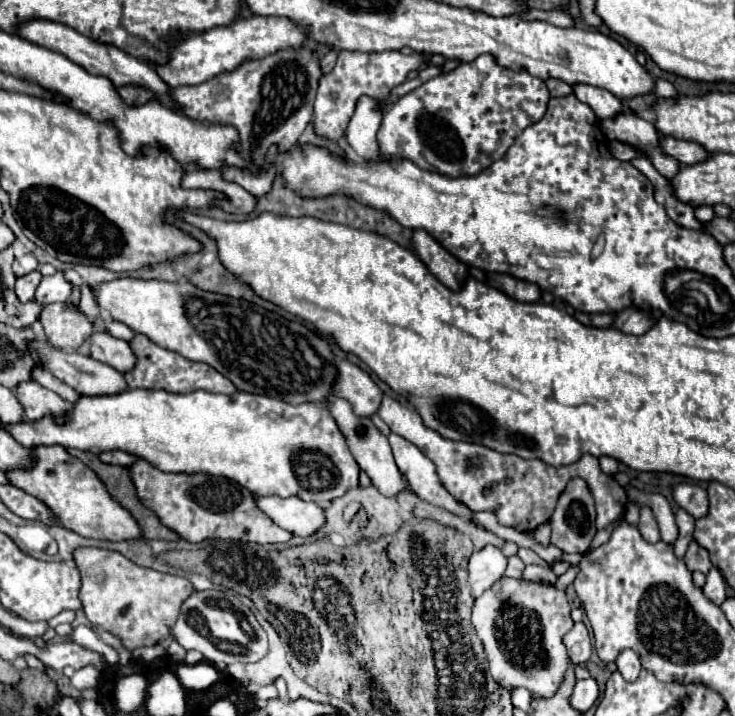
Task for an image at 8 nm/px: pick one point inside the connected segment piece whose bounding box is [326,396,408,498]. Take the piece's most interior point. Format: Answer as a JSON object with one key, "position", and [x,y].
{"position":[370,448]}

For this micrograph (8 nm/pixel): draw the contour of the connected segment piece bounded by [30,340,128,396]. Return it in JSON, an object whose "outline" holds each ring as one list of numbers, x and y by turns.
{"outline":[[42,340,32,342,30,348,34,352,34,358,38,358,56,378,64,380,68,386,72,386,80,394,86,394,86,396,120,394,122,390,128,388,126,380,124,380,124,374,120,374,112,366,106,366,104,362,98,362,98,360,94,360,90,356,82,356,82,354,76,354,76,352,64,352,64,350,58,350,58,348,50,346,48,342,42,342]]}

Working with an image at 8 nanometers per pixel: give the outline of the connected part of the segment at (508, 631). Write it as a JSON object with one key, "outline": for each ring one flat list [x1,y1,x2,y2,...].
{"outline":[[502,576,492,588,488,588,480,598,474,600,472,624,484,644,490,674,502,688,506,688,508,692,514,692,516,688,528,688,538,698,552,698,558,692,558,682,562,682,562,674,566,674,570,664,562,636,574,626,570,618,570,604,562,590,550,584]]}

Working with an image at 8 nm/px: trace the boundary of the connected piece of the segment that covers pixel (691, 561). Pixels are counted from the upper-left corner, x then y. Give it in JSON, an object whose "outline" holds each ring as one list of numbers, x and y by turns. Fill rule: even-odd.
{"outline":[[690,542,688,546,688,552,684,556,684,562,688,566,688,570,700,570,704,574,708,574,708,570,712,568,712,562,710,562,710,554,706,554,706,550,702,550,702,546,698,546,698,542]]}

